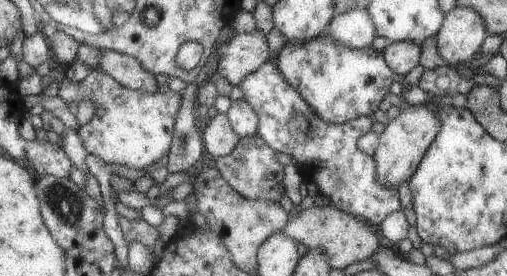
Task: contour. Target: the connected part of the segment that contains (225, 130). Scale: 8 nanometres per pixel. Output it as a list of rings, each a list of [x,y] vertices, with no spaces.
[[[218,111],[203,128],[201,140],[203,140],[204,155],[211,161],[229,155],[239,143],[239,138],[232,129],[228,117]]]

